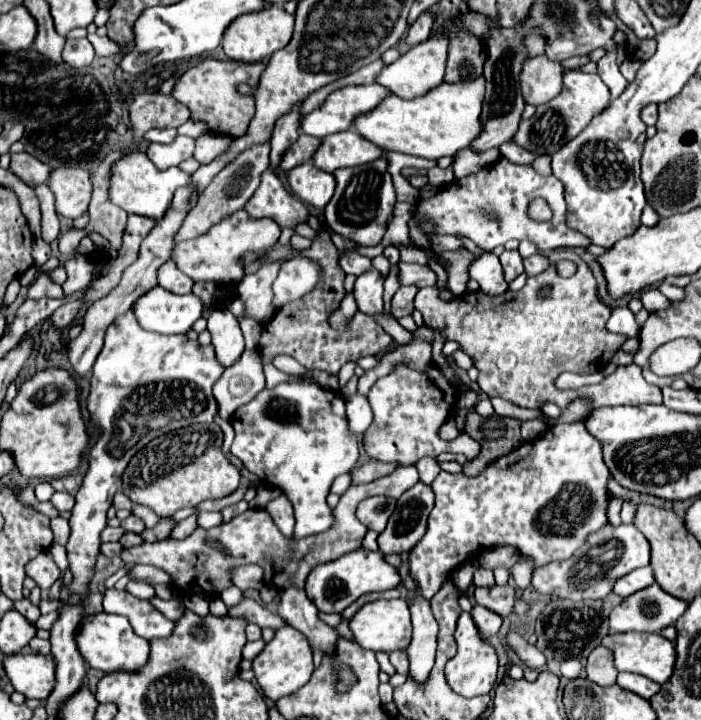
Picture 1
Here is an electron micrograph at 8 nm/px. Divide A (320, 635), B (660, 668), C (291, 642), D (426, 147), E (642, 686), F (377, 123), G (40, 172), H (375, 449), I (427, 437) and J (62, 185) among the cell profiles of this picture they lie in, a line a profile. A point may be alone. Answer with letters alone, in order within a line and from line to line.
A
B
C
D F
E
G
H I
J

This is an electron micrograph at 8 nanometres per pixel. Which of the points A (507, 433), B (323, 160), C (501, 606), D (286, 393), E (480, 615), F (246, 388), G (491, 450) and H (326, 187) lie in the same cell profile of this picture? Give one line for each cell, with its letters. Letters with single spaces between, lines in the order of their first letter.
A G
B
C
D
E
F
H

